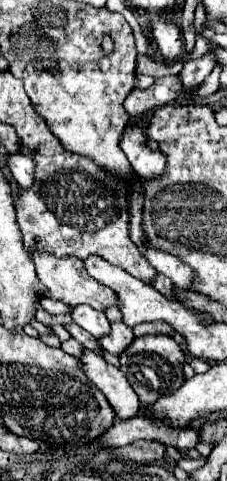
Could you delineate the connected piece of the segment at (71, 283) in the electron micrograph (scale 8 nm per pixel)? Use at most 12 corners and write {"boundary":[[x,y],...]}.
{"boundary":[[31,252],[43,296],[97,310],[117,306],[83,260]]}

